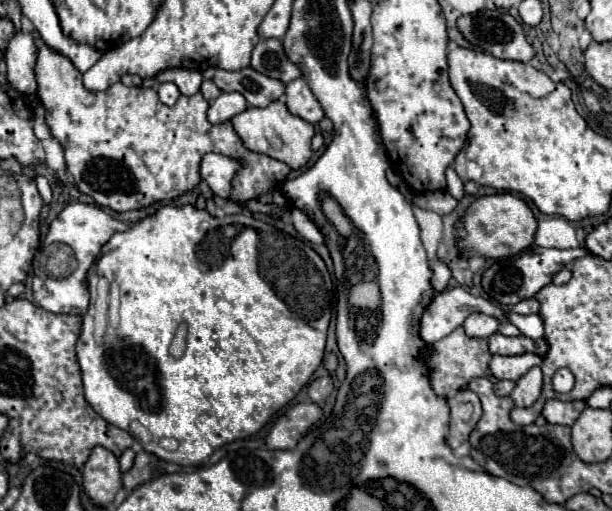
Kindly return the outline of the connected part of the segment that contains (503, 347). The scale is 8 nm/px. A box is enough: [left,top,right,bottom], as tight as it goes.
[489,333,547,355]

